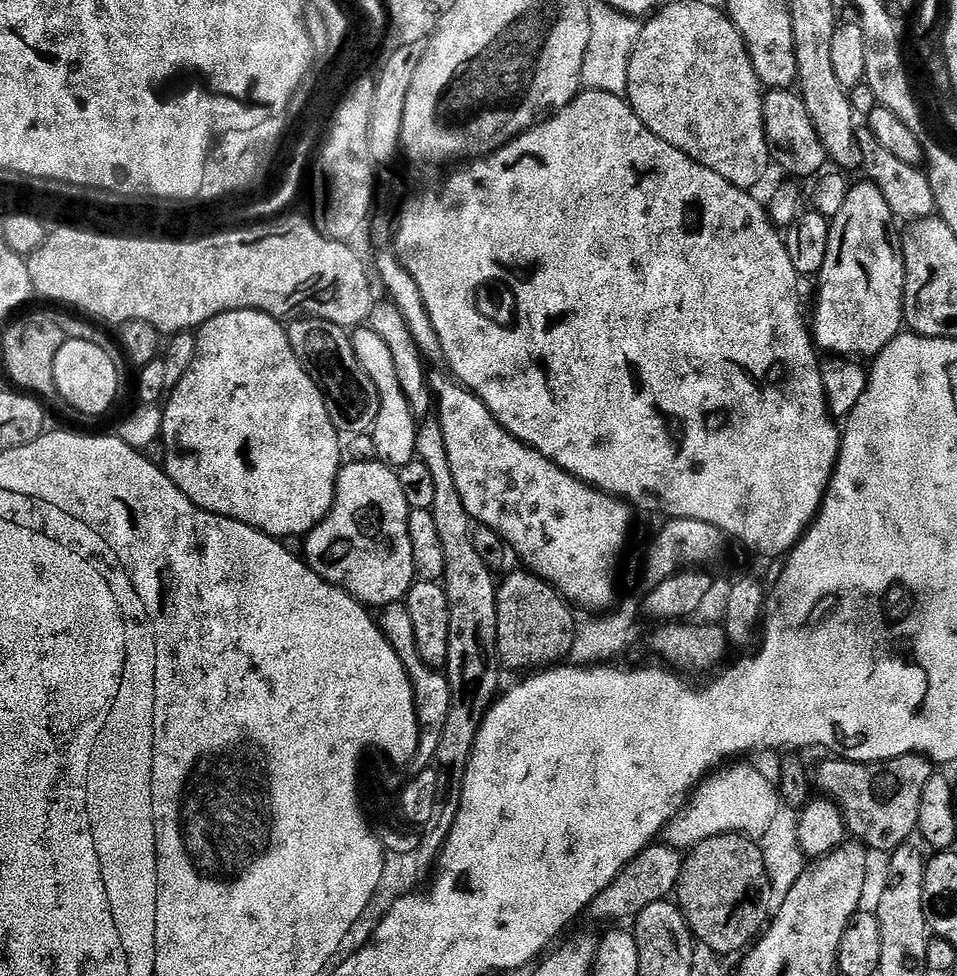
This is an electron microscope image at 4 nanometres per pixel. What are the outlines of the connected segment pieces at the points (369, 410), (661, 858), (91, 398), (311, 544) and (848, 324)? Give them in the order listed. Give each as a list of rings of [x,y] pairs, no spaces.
[[[296,318],[287,325],[290,346],[302,362],[310,378],[319,386],[326,402],[326,410],[330,414],[330,422],[334,422],[341,437],[364,436],[371,433],[378,422],[380,395],[370,382],[366,370],[358,362],[358,354],[354,354],[351,335],[334,322],[326,322],[315,318]]]
[[[649,846],[635,856],[618,874],[618,878],[590,905],[590,912],[596,916],[609,916],[612,920],[635,921],[637,916],[646,910],[646,906],[654,906],[654,902],[668,900],[676,891],[676,883],[680,877],[682,856],[677,849],[667,846]]]
[[[65,339],[54,358],[54,382],[59,399],[84,416],[106,415],[120,392],[120,372],[111,354],[92,340]]]
[[[345,463],[341,467],[332,511],[324,523],[308,533],[302,556],[318,578],[342,589],[369,610],[383,610],[401,603],[417,578],[414,546],[410,546],[410,509],[402,495],[402,482],[387,464],[371,463]]]
[[[870,182],[864,184],[853,183],[849,187],[846,194],[846,203],[842,206],[842,210],[838,210],[838,214],[831,217],[830,223],[830,246],[826,250],[826,262],[822,262],[822,270],[818,277],[820,283],[820,293],[816,296],[816,328],[814,324],[814,343],[821,353],[831,354],[836,358],[864,358],[860,356],[868,356],[874,358],[883,350],[888,343],[896,336],[901,335],[904,323],[904,254],[902,251],[901,241],[892,233],[892,223],[894,217],[890,210],[886,198],[882,198],[882,190],[878,190],[878,186],[874,186]]]

